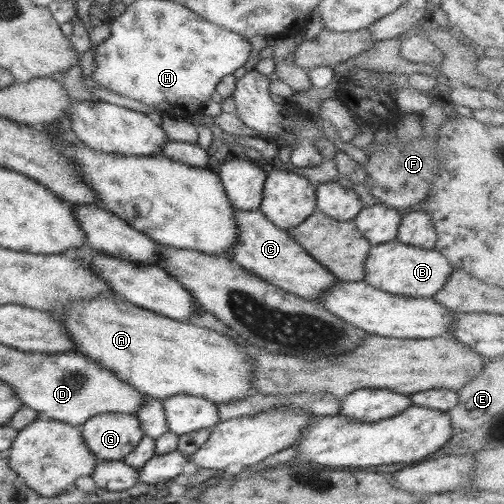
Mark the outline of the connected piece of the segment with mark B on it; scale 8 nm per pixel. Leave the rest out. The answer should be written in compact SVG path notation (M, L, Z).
M398 239L372 245L364 265L366 265L364 280L374 288L393 295L414 298L432 297L446 284L453 271L450 261L437 249L416 248L403 244Z

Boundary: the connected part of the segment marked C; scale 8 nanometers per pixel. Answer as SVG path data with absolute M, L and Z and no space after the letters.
M235 209L234 219L238 223L239 244L235 245L233 250L225 256L242 265L247 271L286 292L315 301L340 281L312 255L305 252L298 241L288 235L287 230L282 230L270 222L262 211Z

